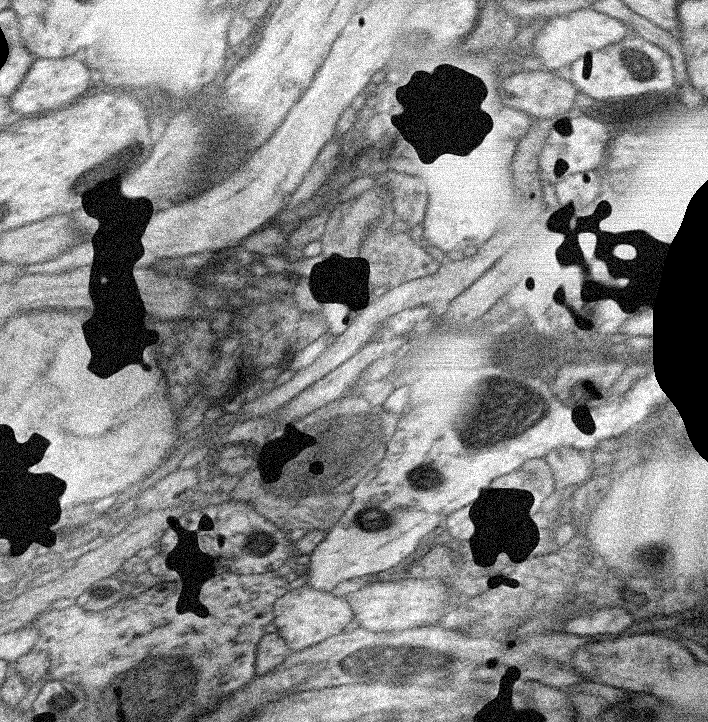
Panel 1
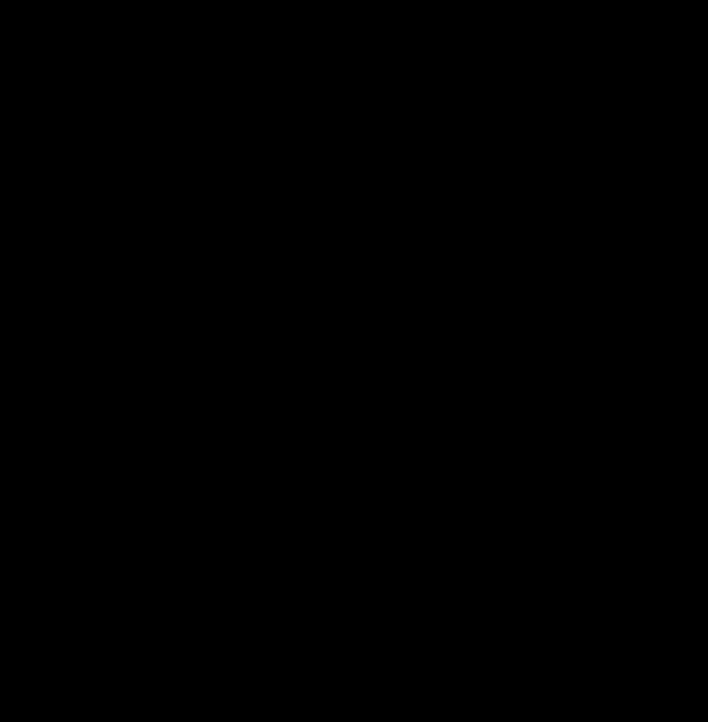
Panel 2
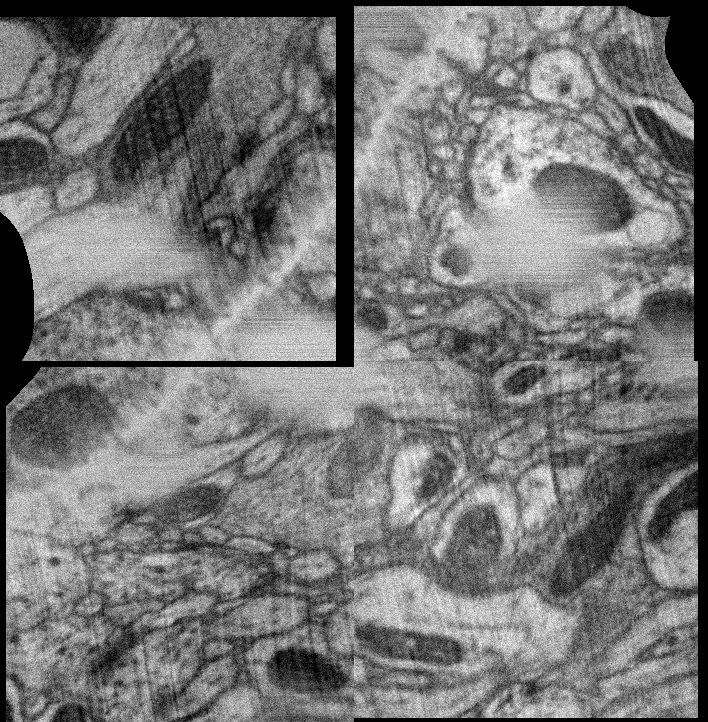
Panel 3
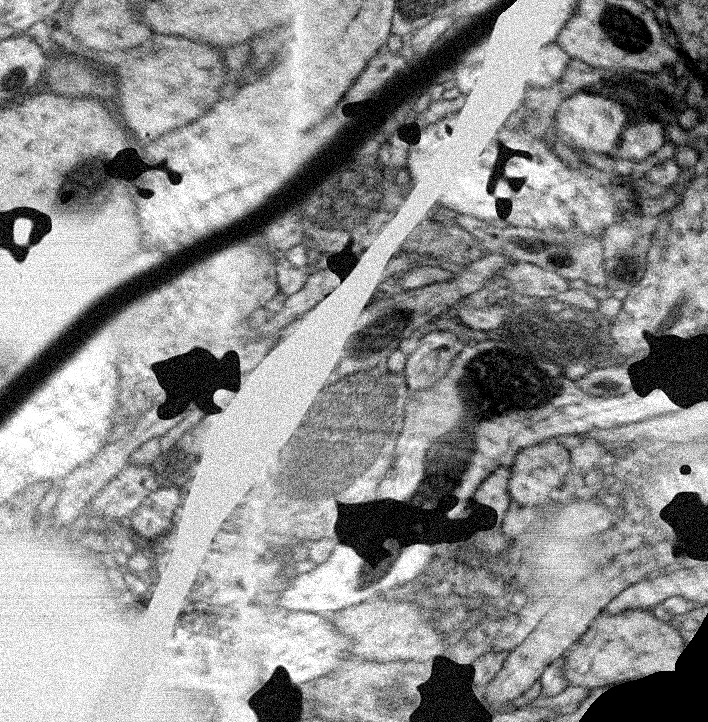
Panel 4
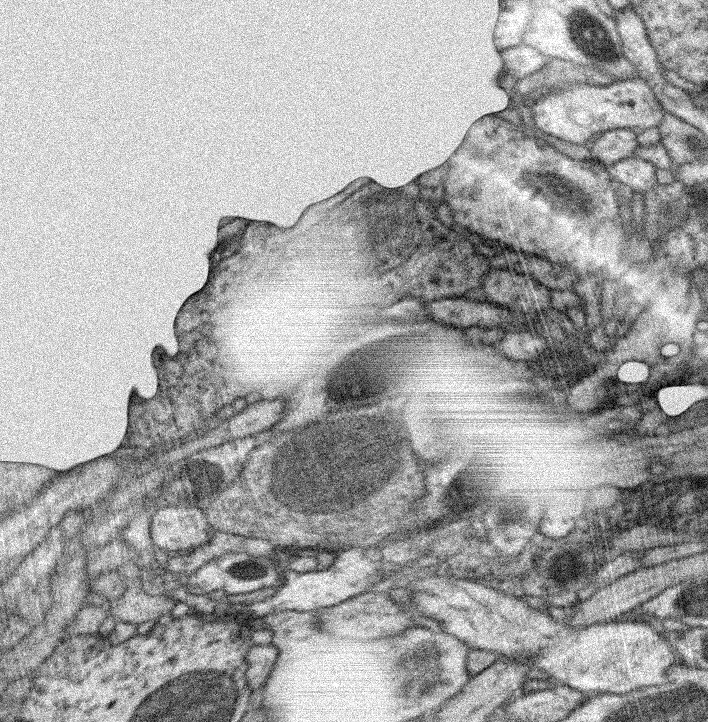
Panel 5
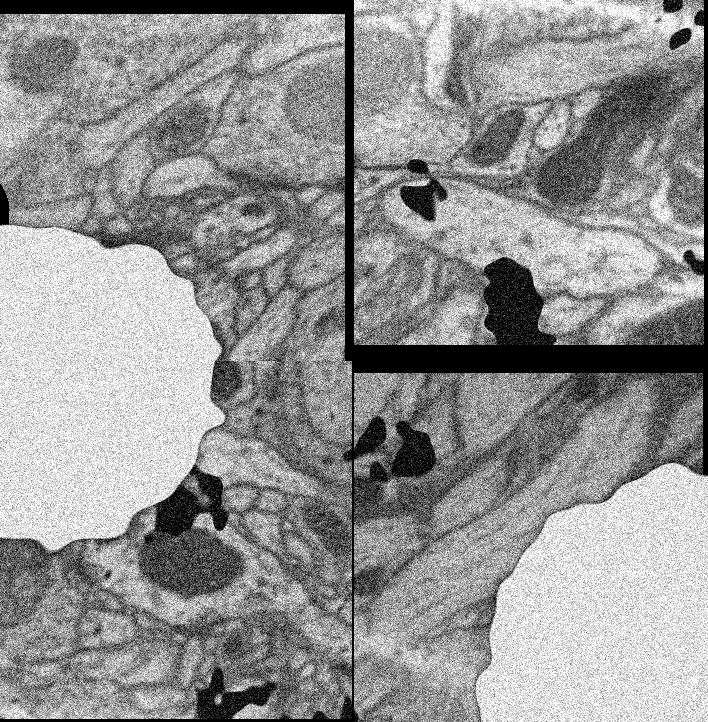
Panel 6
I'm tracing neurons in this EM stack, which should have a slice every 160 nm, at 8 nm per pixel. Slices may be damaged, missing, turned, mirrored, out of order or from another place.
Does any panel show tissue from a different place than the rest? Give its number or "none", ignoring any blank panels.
none

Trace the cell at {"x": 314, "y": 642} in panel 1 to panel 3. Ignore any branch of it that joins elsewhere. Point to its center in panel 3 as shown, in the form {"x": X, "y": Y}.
{"x": 221, "y": 675}

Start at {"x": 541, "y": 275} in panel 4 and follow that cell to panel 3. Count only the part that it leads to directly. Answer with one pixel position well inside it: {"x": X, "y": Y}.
{"x": 462, "y": 259}

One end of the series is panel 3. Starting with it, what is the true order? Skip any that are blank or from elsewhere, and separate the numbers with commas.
3, 6, 5, 4, 1

